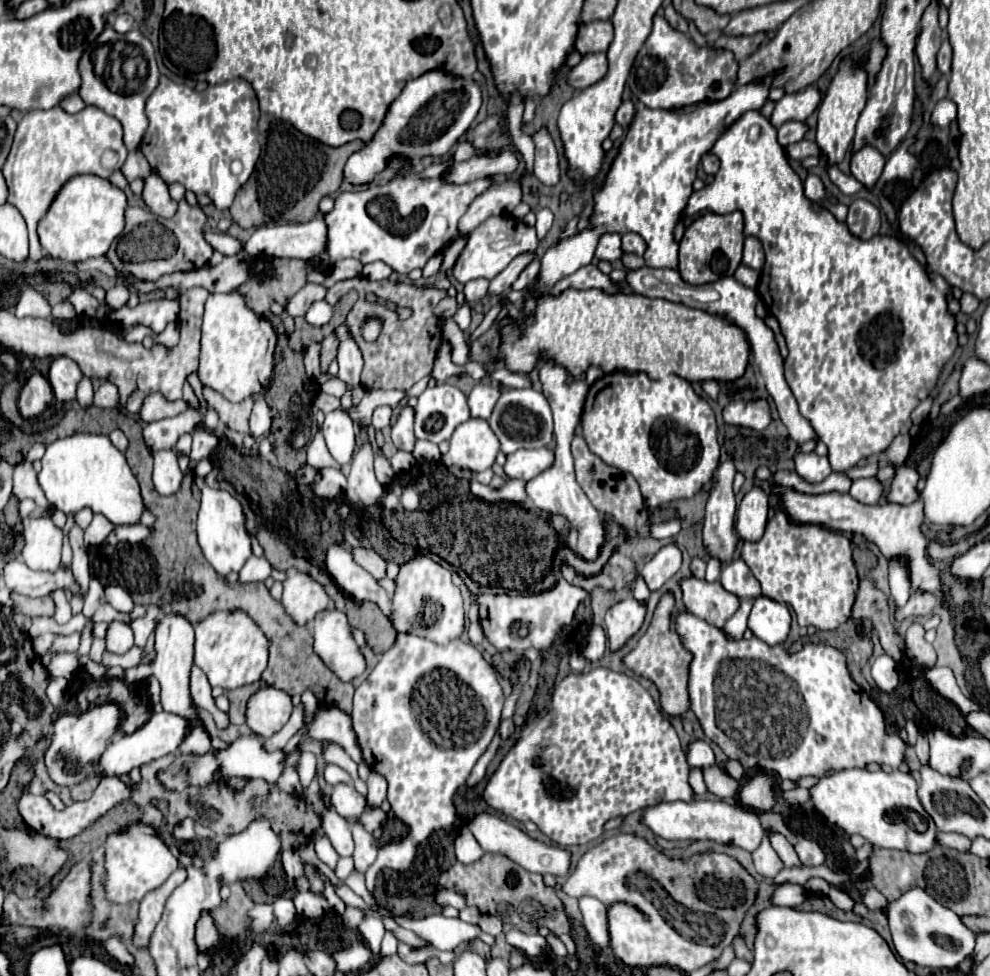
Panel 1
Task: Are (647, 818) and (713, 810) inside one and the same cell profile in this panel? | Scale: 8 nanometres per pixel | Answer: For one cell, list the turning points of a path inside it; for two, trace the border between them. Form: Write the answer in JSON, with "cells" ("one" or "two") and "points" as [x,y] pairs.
{"cells":"one","points":[[694,809]]}

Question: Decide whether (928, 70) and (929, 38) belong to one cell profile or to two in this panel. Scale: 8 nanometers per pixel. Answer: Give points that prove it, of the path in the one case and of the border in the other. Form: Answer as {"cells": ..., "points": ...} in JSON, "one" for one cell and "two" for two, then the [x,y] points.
{"cells":"one","points":[[925,53]]}

